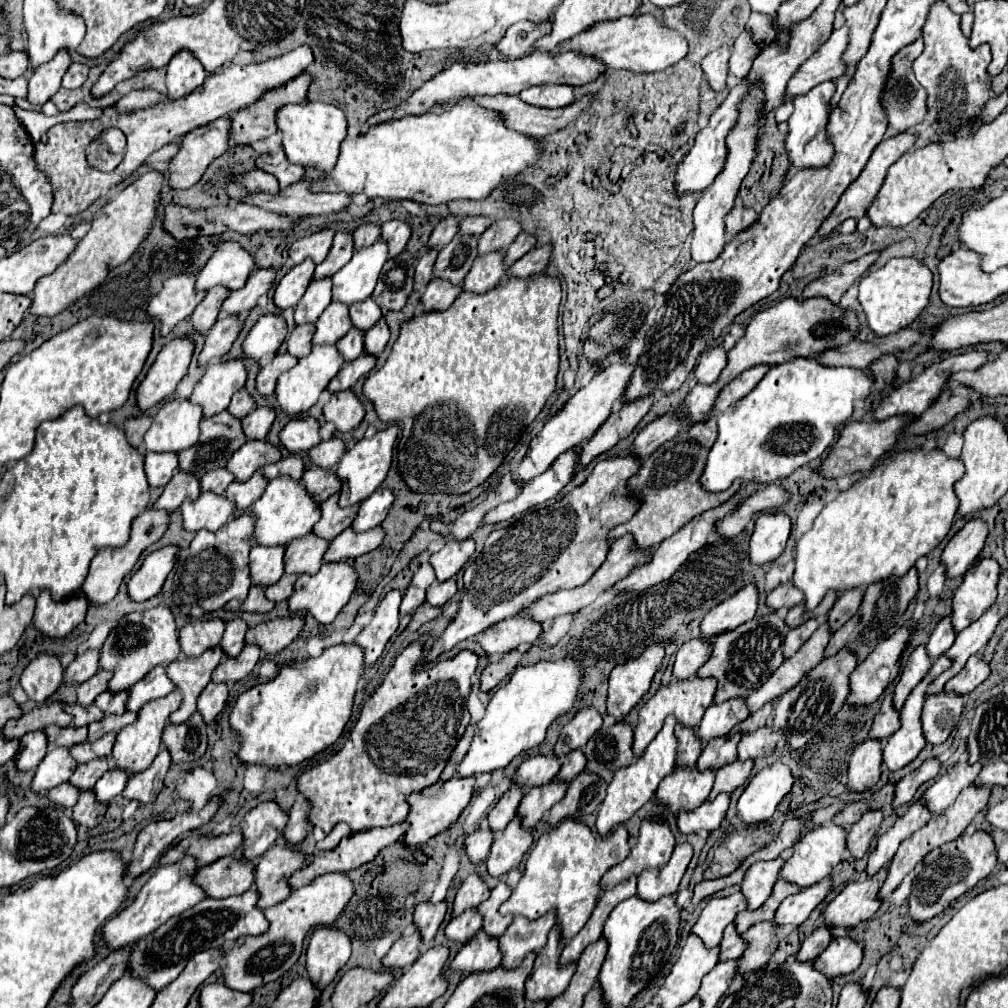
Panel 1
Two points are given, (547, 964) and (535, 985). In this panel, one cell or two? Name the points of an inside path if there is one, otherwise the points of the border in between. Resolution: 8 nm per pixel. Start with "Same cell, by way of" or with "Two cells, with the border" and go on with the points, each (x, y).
Same cell, by way of (544, 976)

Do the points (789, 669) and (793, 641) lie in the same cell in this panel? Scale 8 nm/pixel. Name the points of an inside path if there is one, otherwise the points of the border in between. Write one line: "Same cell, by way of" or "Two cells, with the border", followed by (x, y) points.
Two cells, with the border (785, 659), (794, 656), (800, 650), (804, 642), (809, 640), (812, 634), (819, 628), (821, 621)

